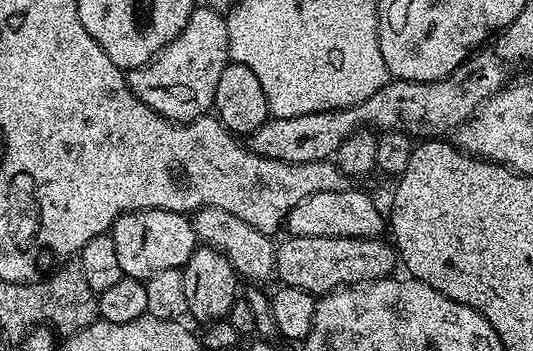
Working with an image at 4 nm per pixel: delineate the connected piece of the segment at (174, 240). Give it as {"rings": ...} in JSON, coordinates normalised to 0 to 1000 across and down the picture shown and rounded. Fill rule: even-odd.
{"rings":[[[276,593],[257,604],[231,604],[212,632],[206,670],[221,709],[221,746],[235,789],[244,798],[276,803],[289,781],[321,764],[343,766],[351,741],[371,704],[368,658],[358,624],[347,607]]]}

